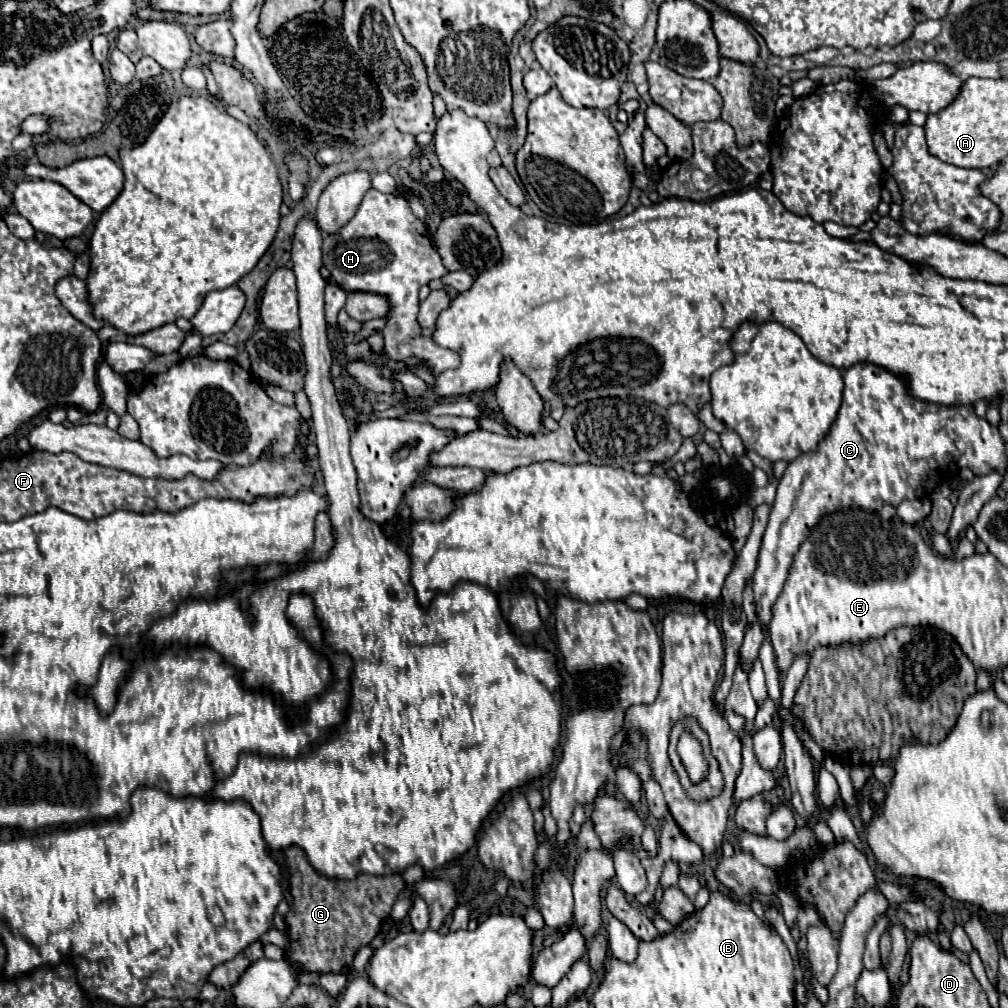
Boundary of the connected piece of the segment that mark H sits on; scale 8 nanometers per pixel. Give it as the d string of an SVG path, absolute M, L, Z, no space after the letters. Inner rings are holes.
M376 188L368 190L354 218L338 232L324 238L322 252L324 266L330 272L330 282L346 292L372 292L388 300L390 312L386 316L382 336L390 360L402 362L412 356L424 360L424 366L412 366L410 372L422 378L426 384L432 384L440 372L460 366L460 356L456 352L440 348L430 336L420 334L420 324L416 318L420 306L418 290L430 280L446 276L448 270L430 242L426 224L412 214L410 202L406 198L382 194Z

